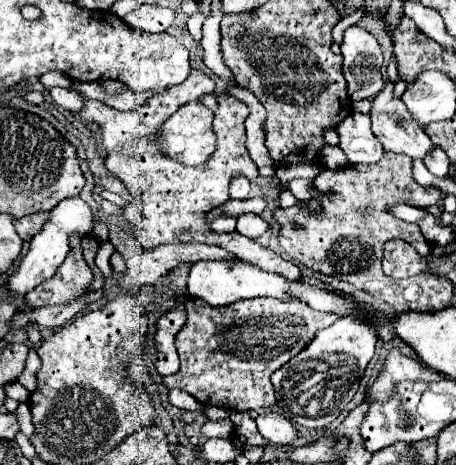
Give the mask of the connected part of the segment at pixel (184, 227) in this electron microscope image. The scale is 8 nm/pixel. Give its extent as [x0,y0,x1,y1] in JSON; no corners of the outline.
[78,69,300,279]

